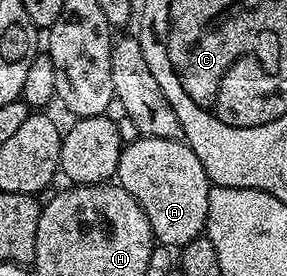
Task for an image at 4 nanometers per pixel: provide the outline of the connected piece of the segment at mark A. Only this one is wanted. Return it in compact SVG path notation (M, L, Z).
M144 136L125 145L120 154L117 183L144 210L159 245L180 250L206 231L208 198L212 187L200 158L182 140L165 140Z

